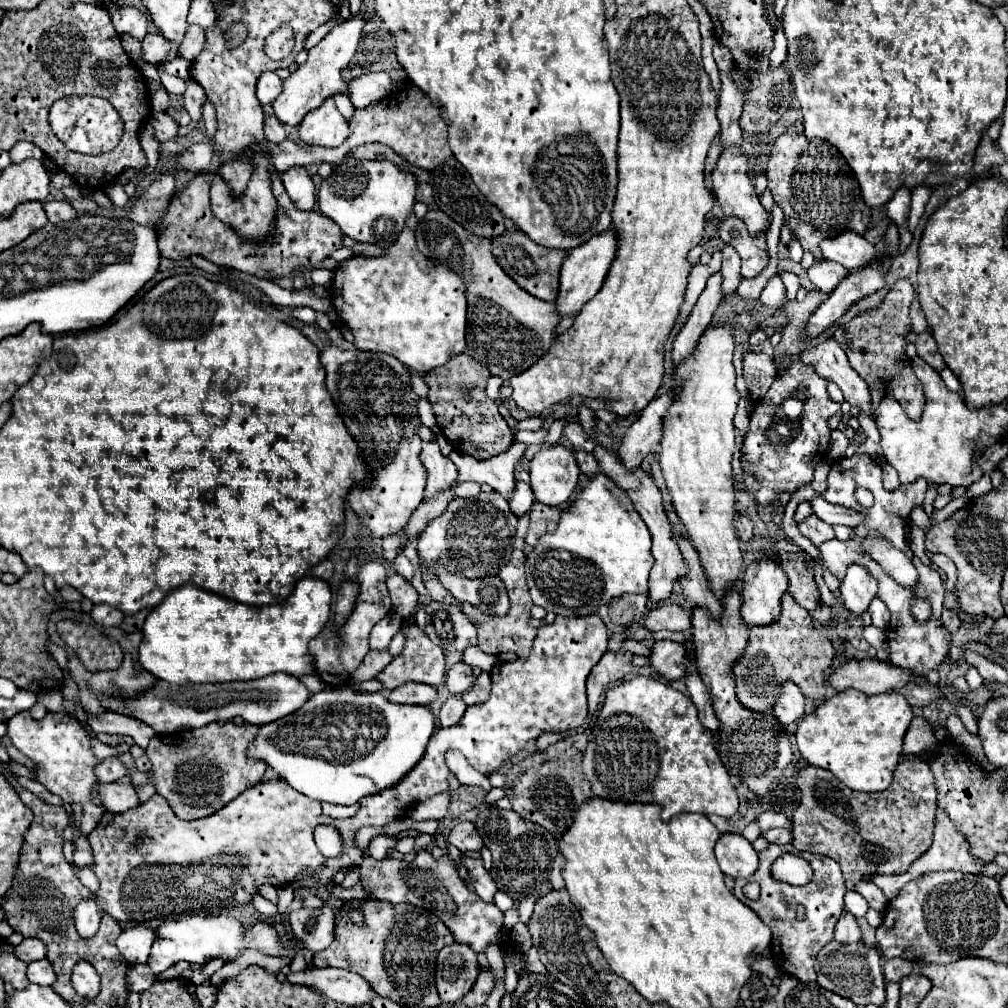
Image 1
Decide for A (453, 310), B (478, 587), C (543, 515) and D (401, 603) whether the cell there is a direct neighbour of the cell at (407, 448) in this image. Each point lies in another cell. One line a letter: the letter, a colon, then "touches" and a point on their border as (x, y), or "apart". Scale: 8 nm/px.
A: touches (399, 361)
B: apart
C: apart
D: apart

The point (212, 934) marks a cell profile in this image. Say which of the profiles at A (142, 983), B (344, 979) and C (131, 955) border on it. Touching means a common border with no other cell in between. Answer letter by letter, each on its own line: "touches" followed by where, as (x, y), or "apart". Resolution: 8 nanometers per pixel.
A: touches (151, 969)
B: apart
C: touches (151, 946)

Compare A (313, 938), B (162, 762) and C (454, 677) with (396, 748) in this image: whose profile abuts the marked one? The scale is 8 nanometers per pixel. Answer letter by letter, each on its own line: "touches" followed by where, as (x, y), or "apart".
A: apart
B: touches (247, 748)
C: apart

